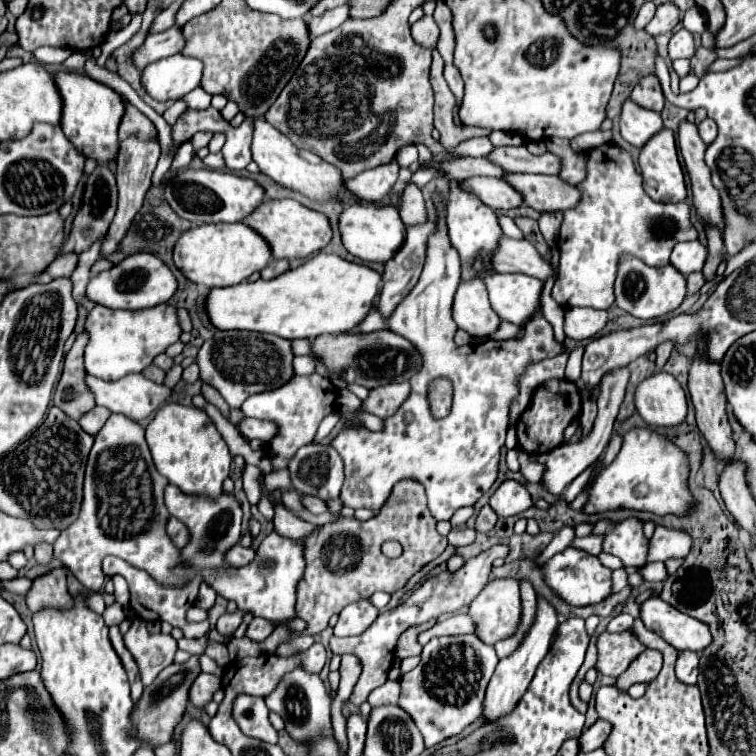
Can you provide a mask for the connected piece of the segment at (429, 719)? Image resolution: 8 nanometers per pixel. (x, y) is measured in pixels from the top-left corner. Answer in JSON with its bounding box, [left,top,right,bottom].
[397,634,497,748]

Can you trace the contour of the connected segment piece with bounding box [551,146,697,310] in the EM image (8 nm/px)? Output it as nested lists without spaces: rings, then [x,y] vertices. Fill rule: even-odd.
[[[611,146],[611,148],[617,150],[617,162],[615,160],[595,162],[589,156],[587,178],[585,178],[585,182],[579,184],[581,202],[575,210],[565,212],[565,220],[563,220],[559,244],[557,244],[559,246],[559,278],[557,278],[557,282],[553,286],[553,294],[551,294],[553,300],[563,308],[591,306],[591,308],[607,310],[615,302],[613,282],[615,282],[617,260],[623,252],[641,258],[649,266],[665,266],[665,264],[669,264],[671,250],[677,242],[697,238],[697,232],[689,220],[689,206],[685,202],[655,202],[655,200],[651,200],[643,190],[643,178],[635,170],[631,154],[627,154],[619,146]]]

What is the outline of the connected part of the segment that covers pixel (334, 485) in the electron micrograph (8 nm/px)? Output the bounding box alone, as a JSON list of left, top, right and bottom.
[289,442,343,498]

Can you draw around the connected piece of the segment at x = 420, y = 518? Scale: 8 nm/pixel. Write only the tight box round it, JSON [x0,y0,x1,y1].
[295,482,447,636]

